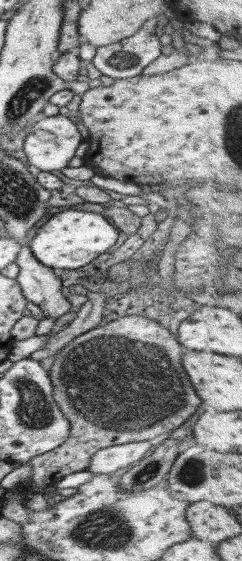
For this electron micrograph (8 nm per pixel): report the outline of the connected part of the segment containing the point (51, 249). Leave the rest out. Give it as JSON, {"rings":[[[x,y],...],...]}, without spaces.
{"rings":[[[66,209],[52,215],[27,242],[34,259],[50,269],[74,270],[106,252],[121,234],[102,214]]]}

